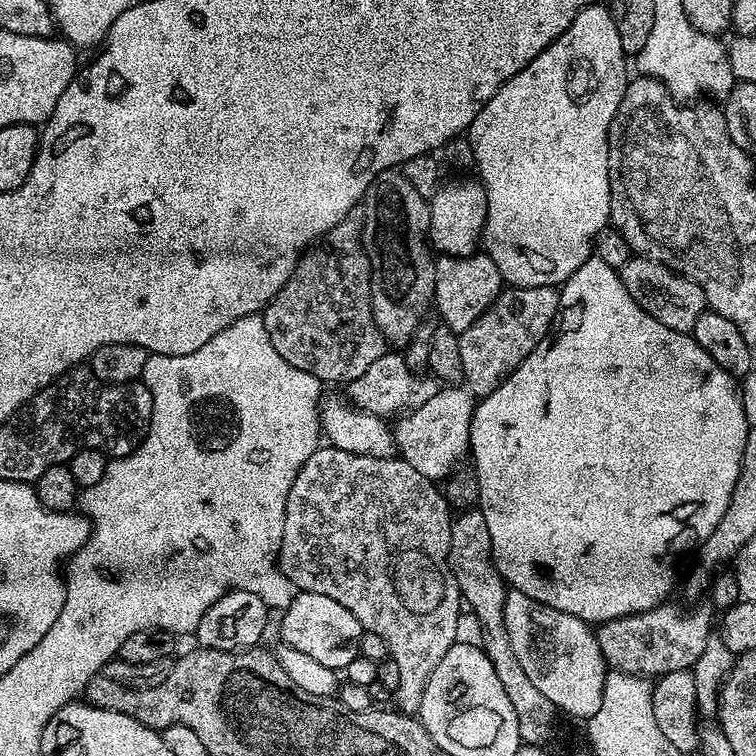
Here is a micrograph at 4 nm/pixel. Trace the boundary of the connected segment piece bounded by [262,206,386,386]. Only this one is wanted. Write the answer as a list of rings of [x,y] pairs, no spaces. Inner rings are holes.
[[[357,206],[352,208],[350,214],[346,214],[346,218],[342,218],[342,222],[338,222],[338,226],[334,226],[334,230],[330,230],[320,237],[315,244],[304,249],[304,255],[301,256],[300,261],[294,266],[290,278],[282,286],[282,290],[278,290],[278,294],[262,310],[262,315],[264,317],[264,325],[266,326],[266,334],[270,334],[270,342],[274,342],[274,350],[278,350],[278,354],[282,354],[282,358],[286,358],[286,362],[290,362],[290,366],[294,366],[298,370],[306,370],[306,374],[317,376],[325,385],[347,385],[348,381],[358,378],[358,374],[362,374],[367,367],[374,362],[378,362],[378,358],[384,356],[386,341],[384,335],[378,330],[378,326],[374,322],[374,314],[372,313],[372,271],[370,270],[368,255],[364,249],[363,207]]]

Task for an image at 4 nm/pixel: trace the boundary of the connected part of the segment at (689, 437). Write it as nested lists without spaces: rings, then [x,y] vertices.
[[[593,254],[588,257],[586,262],[582,262],[582,266],[578,266],[578,270],[574,270],[574,274],[570,274],[570,278],[564,281],[559,289],[559,293],[560,309],[556,311],[556,320],[552,324],[552,329],[548,331],[548,335],[542,338],[542,342],[538,342],[538,346],[534,346],[534,350],[530,350],[526,359],[500,383],[498,390],[494,390],[477,403],[472,415],[468,446],[471,463],[475,465],[478,490],[480,491],[478,507],[482,518],[486,518],[486,530],[490,530],[492,561],[495,562],[496,568],[500,571],[500,577],[504,579],[505,585],[509,589],[526,594],[554,610],[562,610],[574,618],[587,620],[589,625],[599,626],[605,620],[617,620],[623,616],[634,615],[636,612],[648,611],[669,599],[668,591],[671,590],[672,583],[676,580],[676,563],[687,552],[689,554],[695,553],[700,544],[706,542],[706,538],[710,538],[714,526],[718,526],[722,514],[726,514],[726,506],[730,506],[730,494],[734,494],[734,482],[738,482],[738,474],[742,466],[742,454],[746,450],[746,438],[750,425],[745,414],[743,414],[743,402],[740,397],[741,390],[737,377],[732,376],[726,370],[722,370],[722,366],[718,366],[718,362],[714,362],[714,358],[710,358],[710,354],[706,354],[706,350],[702,350],[702,346],[698,346],[698,342],[692,335],[687,332],[670,330],[670,326],[662,326],[662,322],[658,322],[658,318],[650,318],[650,314],[646,314],[646,310],[642,310],[642,306],[638,306],[638,302],[634,302],[634,298],[630,298],[630,290],[626,290],[617,269],[606,266],[606,262],[602,262]]]

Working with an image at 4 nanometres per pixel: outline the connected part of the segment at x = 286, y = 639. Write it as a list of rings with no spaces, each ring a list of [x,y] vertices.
[[[297,591],[288,608],[283,609],[280,620],[280,640],[302,654],[310,654],[322,666],[342,670],[360,655],[361,627],[353,614],[341,603],[323,594]]]

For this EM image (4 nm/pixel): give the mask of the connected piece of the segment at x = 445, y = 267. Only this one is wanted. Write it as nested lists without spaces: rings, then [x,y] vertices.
[[[487,254],[471,256],[435,257],[436,261],[436,294],[434,297],[434,312],[439,323],[445,324],[457,334],[465,332],[474,324],[487,308],[496,300],[496,295],[502,290],[502,277],[498,266]]]

